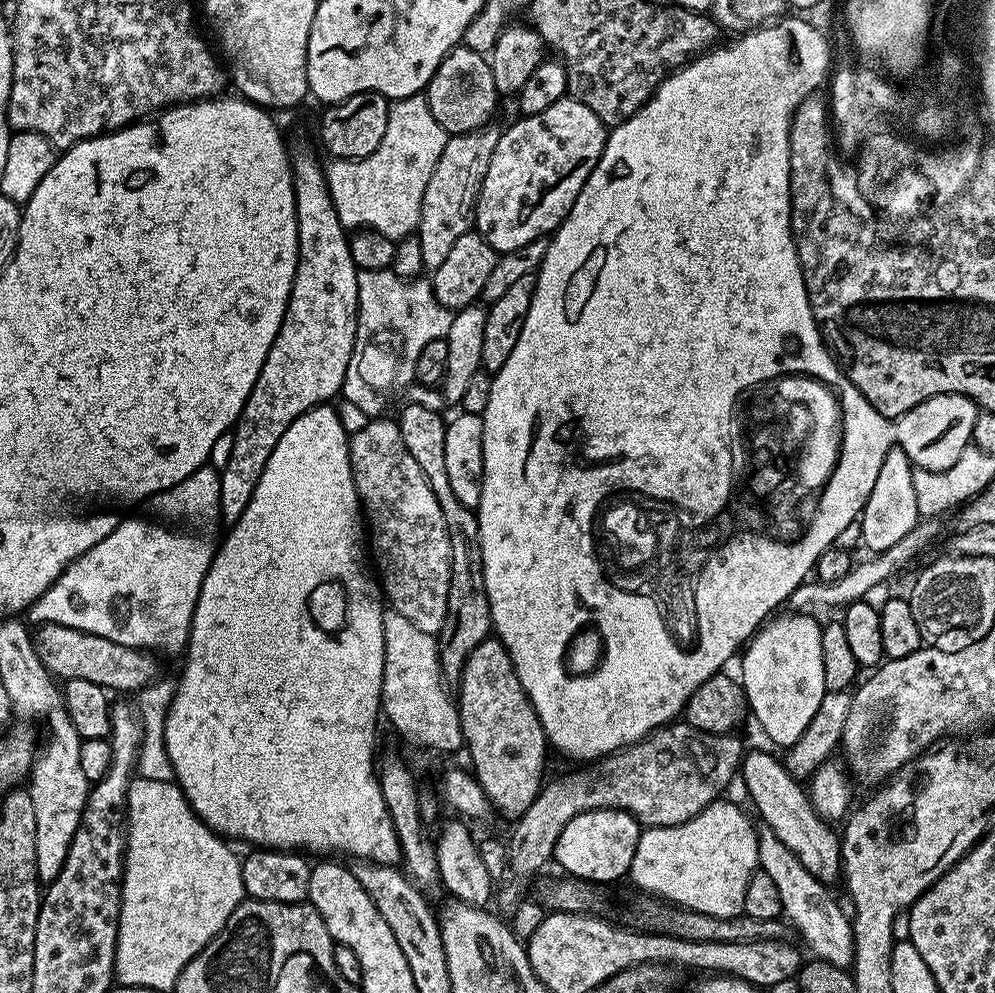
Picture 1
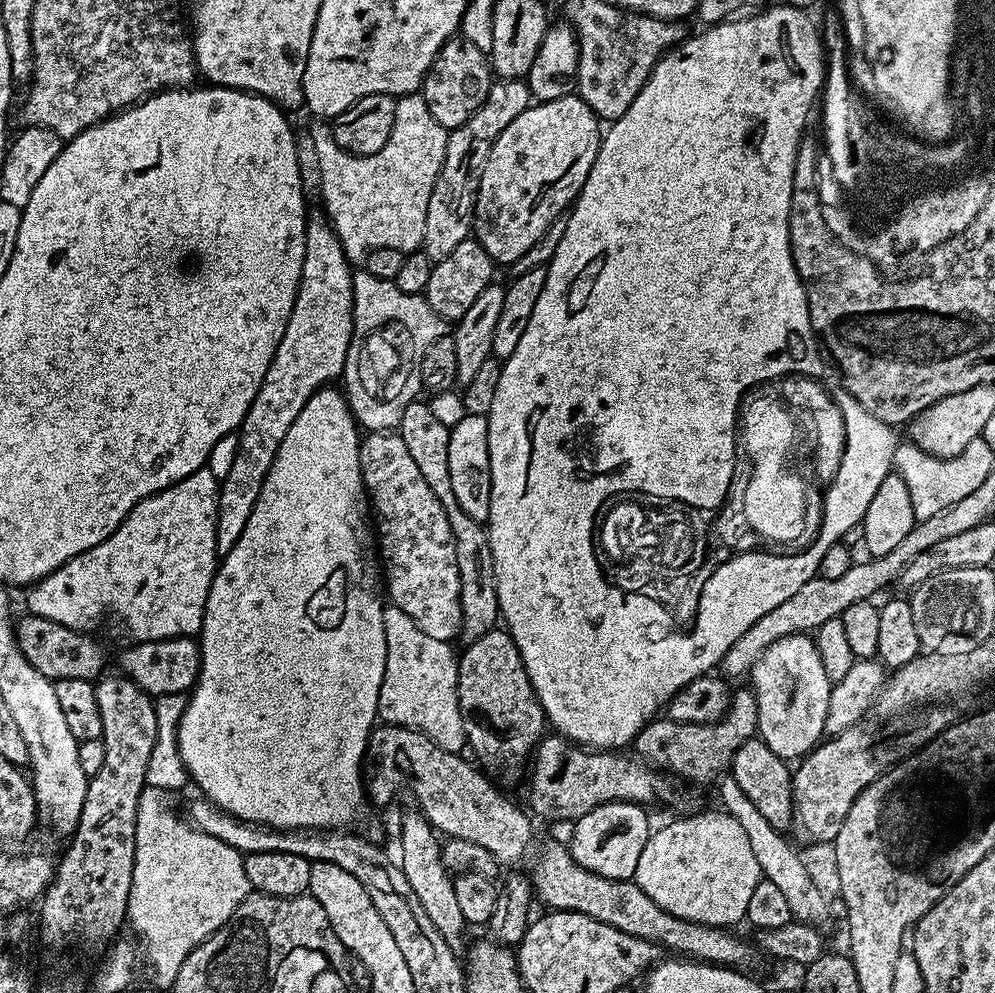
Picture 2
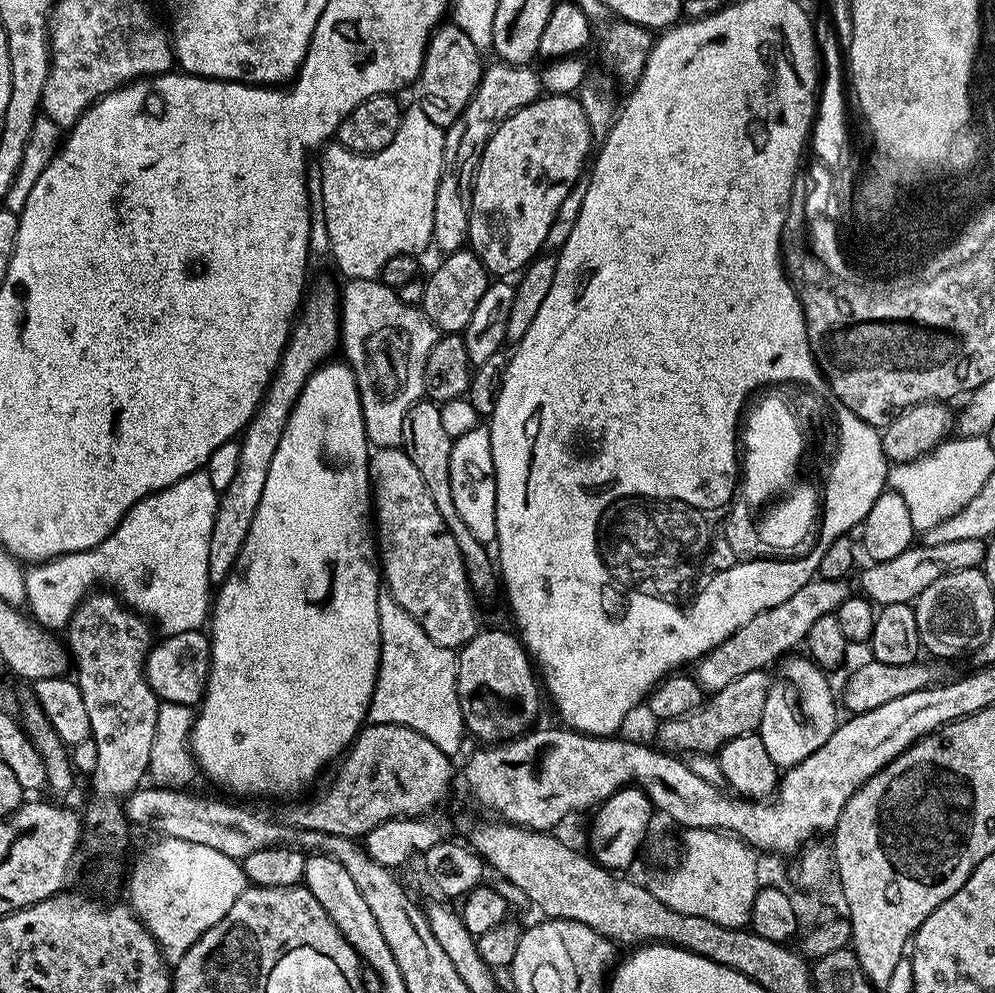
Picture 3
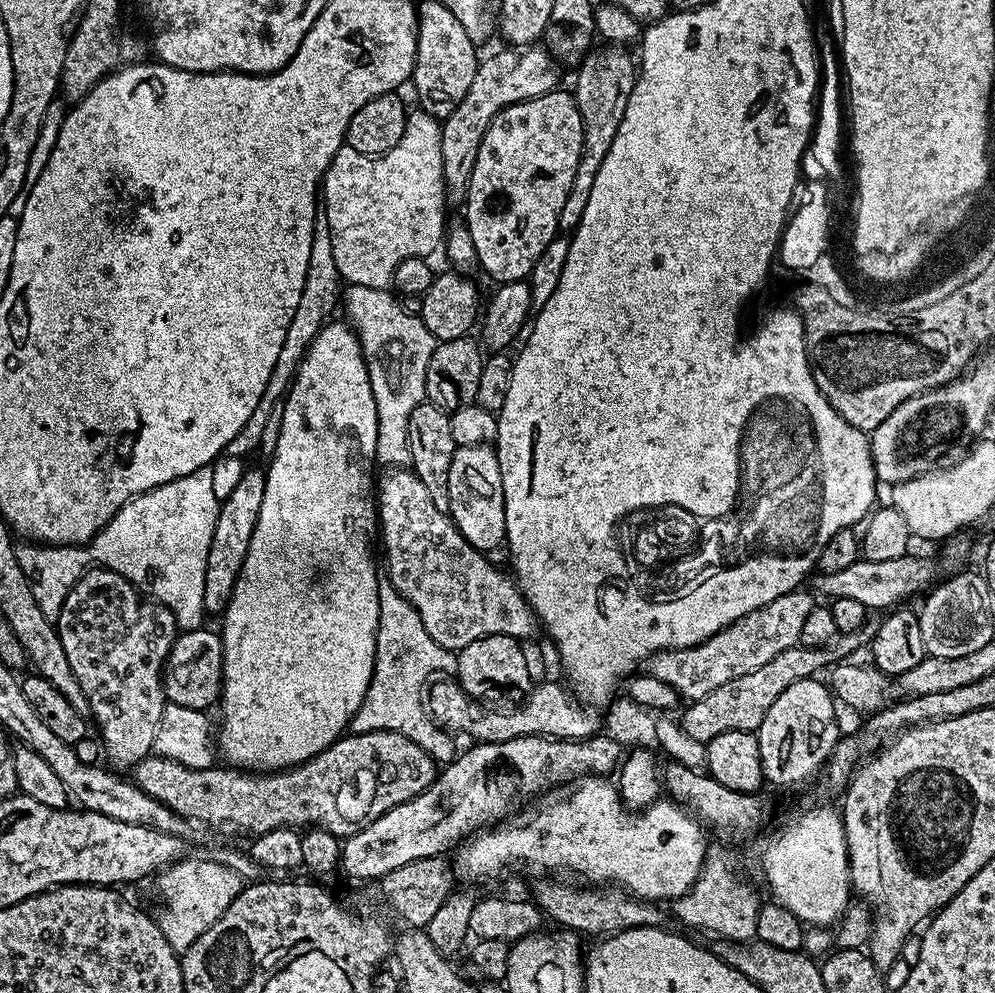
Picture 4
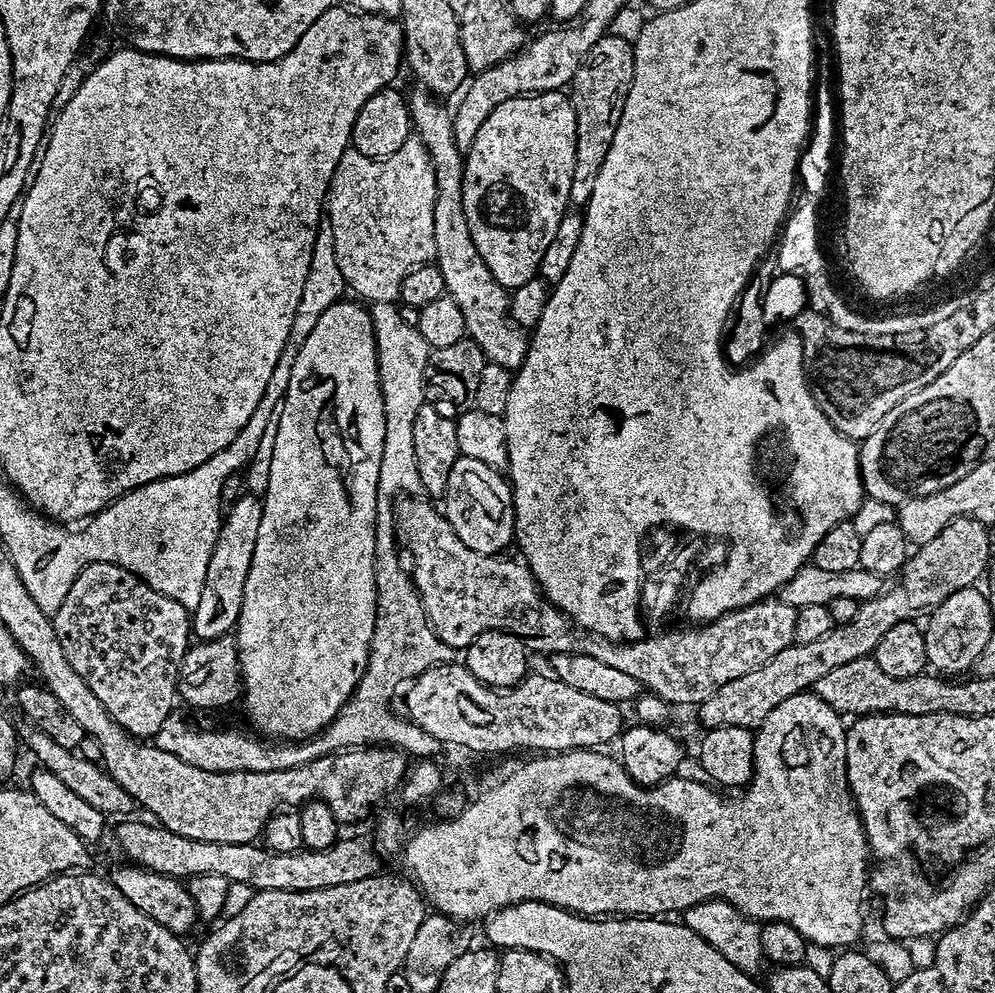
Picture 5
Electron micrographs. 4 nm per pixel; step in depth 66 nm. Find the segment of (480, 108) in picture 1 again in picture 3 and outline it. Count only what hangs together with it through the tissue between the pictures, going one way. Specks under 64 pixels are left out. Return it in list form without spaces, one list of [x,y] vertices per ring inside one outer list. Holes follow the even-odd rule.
[[[441,23],[440,27],[432,33],[431,39],[428,40],[428,48],[424,52],[420,75],[414,84],[414,88],[420,91],[418,106],[426,110],[426,118],[430,118],[430,122],[447,129],[448,125],[454,123],[462,114],[462,110],[466,110],[470,98],[474,98],[478,90],[478,82],[486,67],[485,61],[480,61],[480,56],[482,56],[481,49],[476,48],[474,42],[470,42],[470,38],[466,38],[466,34],[462,34],[462,30],[458,30],[458,26],[454,23]]]

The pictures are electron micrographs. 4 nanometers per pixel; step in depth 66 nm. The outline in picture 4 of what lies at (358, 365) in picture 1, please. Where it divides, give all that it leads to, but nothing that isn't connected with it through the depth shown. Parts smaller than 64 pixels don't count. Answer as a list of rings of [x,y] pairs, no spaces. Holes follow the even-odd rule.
[[[348,284],[342,292],[342,308],[348,311],[350,327],[360,339],[360,349],[370,374],[370,390],[374,390],[374,406],[378,410],[376,459],[384,466],[411,465],[410,414],[414,414],[414,406],[425,403],[426,366],[430,366],[430,354],[434,354],[438,341],[430,334],[430,330],[426,330],[419,315],[408,313],[391,291]]]

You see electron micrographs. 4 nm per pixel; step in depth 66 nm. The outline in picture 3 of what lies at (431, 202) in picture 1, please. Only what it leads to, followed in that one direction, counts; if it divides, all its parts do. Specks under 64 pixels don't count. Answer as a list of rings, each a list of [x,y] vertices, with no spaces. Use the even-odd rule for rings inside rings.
[[[495,63],[485,67],[474,98],[470,98],[466,110],[462,110],[462,114],[448,125],[444,133],[444,165],[434,198],[432,231],[432,244],[440,247],[444,254],[461,251],[468,244],[474,182],[482,154],[486,150],[486,142],[490,142],[494,130],[498,130],[502,121],[513,116],[519,108],[530,106],[542,95],[539,75],[535,71],[531,72],[531,67]]]

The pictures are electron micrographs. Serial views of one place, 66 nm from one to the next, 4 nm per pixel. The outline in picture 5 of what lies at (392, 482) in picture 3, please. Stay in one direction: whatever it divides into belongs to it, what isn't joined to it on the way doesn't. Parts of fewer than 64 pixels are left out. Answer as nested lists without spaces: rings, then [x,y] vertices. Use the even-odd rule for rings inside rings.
[[[400,498],[395,501],[396,542],[399,551],[406,557],[406,571],[411,577],[412,585],[416,587],[428,624],[438,639],[446,642],[446,646],[453,650],[467,650],[482,634],[509,632],[517,636],[525,649],[532,654],[568,654],[575,649],[572,647],[576,644],[577,633],[573,625],[565,619],[559,609],[545,599],[527,564],[519,559],[507,560],[507,555],[504,554],[482,556],[470,551],[466,546],[462,546],[443,511],[436,509],[435,512],[428,505],[431,503],[427,499],[412,499],[416,498]]]

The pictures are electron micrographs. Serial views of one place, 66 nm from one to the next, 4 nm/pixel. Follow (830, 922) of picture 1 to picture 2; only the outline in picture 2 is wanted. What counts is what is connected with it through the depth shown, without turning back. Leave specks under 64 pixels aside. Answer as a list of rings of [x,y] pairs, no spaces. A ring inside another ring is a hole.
[[[730,772],[724,773],[716,782],[718,796],[720,798],[721,809],[731,814],[746,833],[746,838],[750,839],[750,847],[753,848],[754,856],[758,860],[761,875],[765,879],[774,883],[778,890],[782,890],[786,902],[789,903],[793,917],[797,921],[807,921],[822,924],[827,921],[828,898],[823,895],[819,886],[814,882],[805,862],[794,850],[793,846],[783,837],[785,836],[779,829],[770,826],[768,819],[755,809],[750,798],[742,793],[742,788]]]

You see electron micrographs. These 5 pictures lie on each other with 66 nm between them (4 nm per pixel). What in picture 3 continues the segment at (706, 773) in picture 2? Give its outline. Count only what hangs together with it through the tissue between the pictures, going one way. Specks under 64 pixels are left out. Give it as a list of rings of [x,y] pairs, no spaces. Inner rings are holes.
[[[764,670],[742,674],[742,678],[722,686],[722,690],[711,693],[695,712],[673,720],[659,721],[656,732],[659,747],[673,754],[716,754],[726,742],[739,736],[753,735],[762,722],[762,710],[766,710],[766,694],[770,687],[768,674]]]

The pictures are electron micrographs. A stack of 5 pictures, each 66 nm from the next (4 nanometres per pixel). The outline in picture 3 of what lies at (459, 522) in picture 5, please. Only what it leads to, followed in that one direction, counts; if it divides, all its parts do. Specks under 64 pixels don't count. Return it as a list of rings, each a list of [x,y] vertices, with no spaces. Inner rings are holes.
[[[477,426],[453,439],[450,450],[450,494],[454,494],[454,506],[462,522],[466,522],[470,534],[474,534],[474,538],[485,546],[491,545],[496,539],[496,475],[487,427]]]

